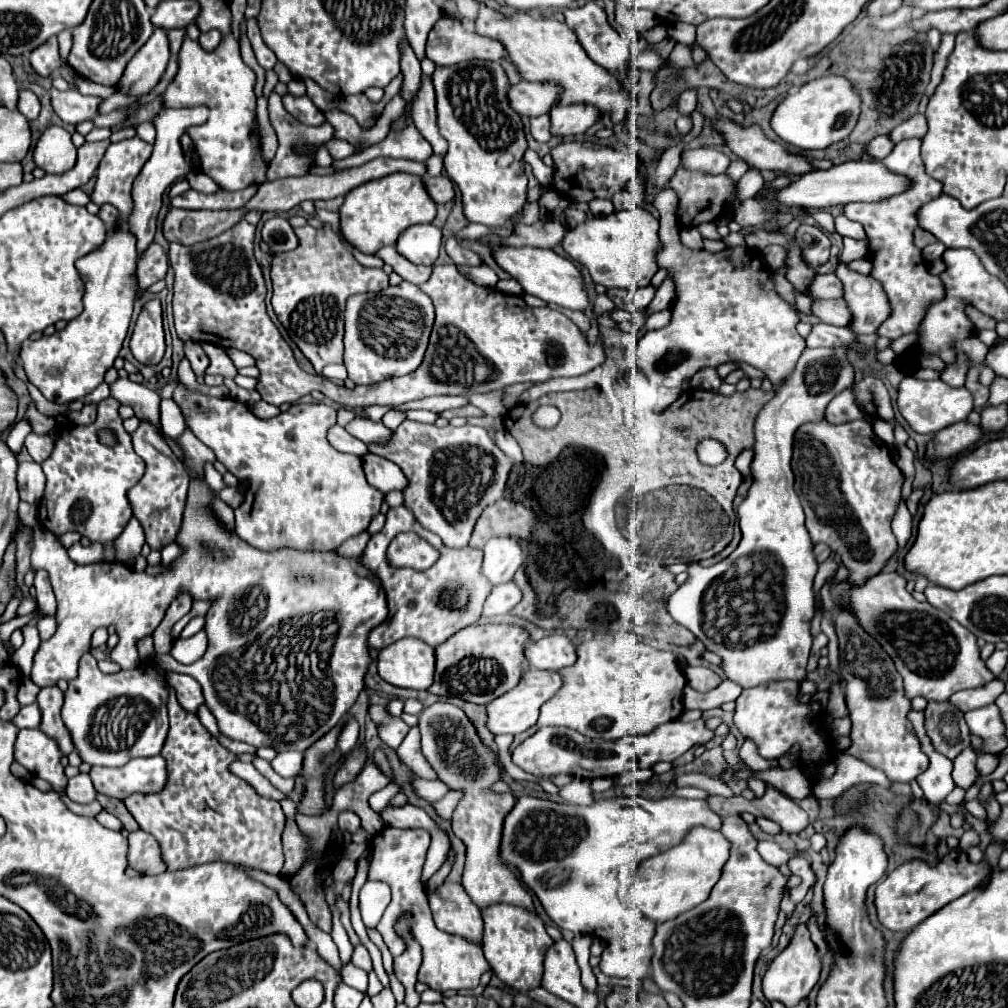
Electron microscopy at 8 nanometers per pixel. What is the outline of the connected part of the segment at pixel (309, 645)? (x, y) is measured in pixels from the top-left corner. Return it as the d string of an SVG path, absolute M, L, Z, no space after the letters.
M191 479L183 527L177 535L177 545L183 551L157 575L139 573L121 561L77 565L69 559L67 551L59 545L51 531L35 525L31 569L45 569L49 573L57 597L57 633L51 639L41 641L33 657L31 679L39 687L57 685L59 679L75 679L81 655L91 651L93 631L109 625L113 625L119 635L119 643L113 649L111 659L119 663L121 669L135 669L139 665L137 641L149 637L157 629L165 617L167 607L179 593L189 593L195 601L211 601L211 607L205 615L209 647L205 655L191 665L180 664L170 654L156 656L155 663L166 672L187 673L199 681L203 687L205 703L217 717L223 735L253 747L273 747L275 751L305 751L349 713L357 695L363 691L363 677L373 663L369 657L367 637L369 631L383 623L389 613L385 591L379 577L369 571L361 559L341 557L335 551L261 551L251 547L215 517L211 507L215 495L211 493L213 491L207 487L205 479Z

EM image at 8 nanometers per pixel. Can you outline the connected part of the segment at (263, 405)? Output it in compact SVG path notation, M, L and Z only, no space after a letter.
M257 401L257 403L251 405L251 411L261 419L271 419L271 417L275 417L279 413L279 407L275 407L275 405L267 403L267 401Z

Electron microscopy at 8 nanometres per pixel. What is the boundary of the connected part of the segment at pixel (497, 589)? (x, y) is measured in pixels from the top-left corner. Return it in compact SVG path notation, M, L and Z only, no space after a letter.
M505 581L505 583L493 583L493 591L485 601L483 607L483 617L491 617L491 615L503 615L509 613L519 601L523 599L521 589L515 585L515 581Z

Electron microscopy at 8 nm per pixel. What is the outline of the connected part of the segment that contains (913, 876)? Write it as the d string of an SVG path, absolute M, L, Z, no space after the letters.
M953 849L949 855L945 855L937 867L929 867L923 861L909 861L901 867L897 867L893 873L885 877L875 889L875 907L879 921L891 929L891 931L911 931L917 927L917 923L925 921L933 913L937 913L947 903L959 899L967 891L973 891L979 887L985 877L991 873L991 869L985 863L971 863L967 855L961 849Z

